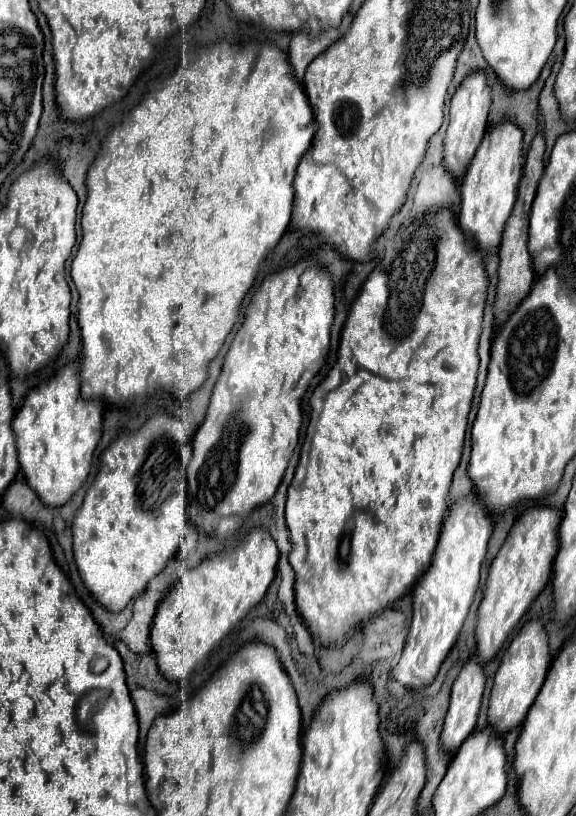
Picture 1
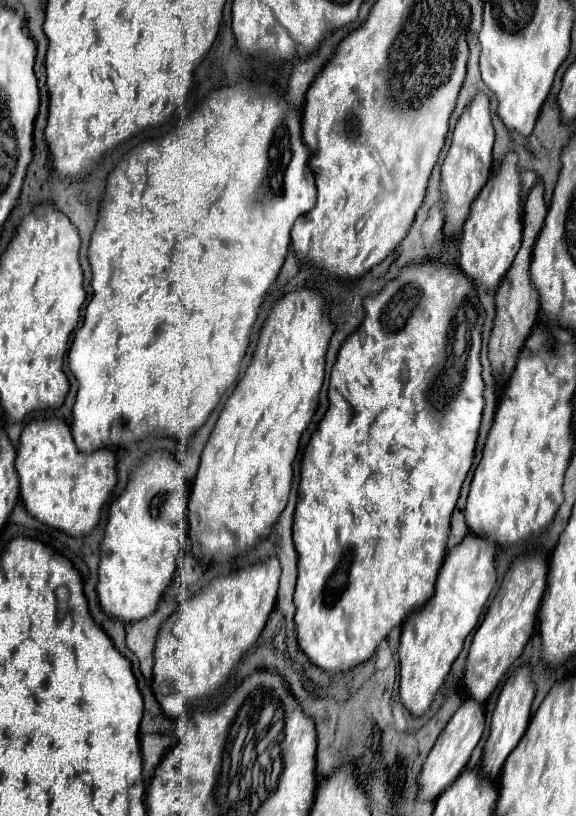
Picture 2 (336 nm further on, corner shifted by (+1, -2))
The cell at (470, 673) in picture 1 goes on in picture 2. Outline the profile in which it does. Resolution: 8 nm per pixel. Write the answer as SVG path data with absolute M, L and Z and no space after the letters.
M467 698L459 706L459 710L453 714L447 728L441 732L429 758L423 764L423 770L419 774L419 798L421 800L435 800L455 780L455 776L459 776L459 772L467 766L471 752L475 750L475 746L481 740L483 726L485 726L485 716L483 716L481 704L475 702L473 698Z

